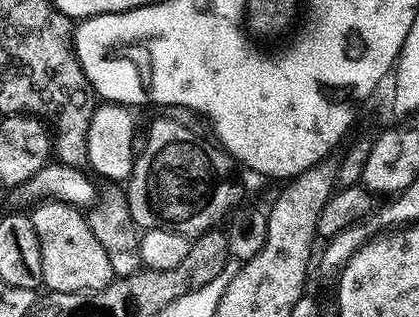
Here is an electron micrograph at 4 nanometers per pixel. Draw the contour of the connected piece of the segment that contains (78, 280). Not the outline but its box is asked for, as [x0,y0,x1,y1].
[29,200,115,294]

